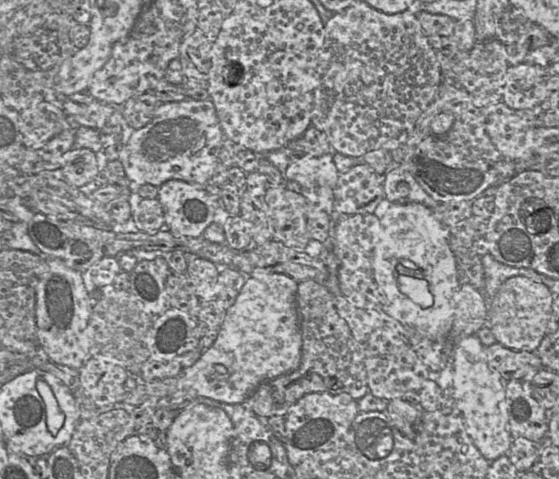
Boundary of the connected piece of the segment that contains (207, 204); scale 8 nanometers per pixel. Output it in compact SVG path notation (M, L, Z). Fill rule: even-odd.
M170 179L159 187L157 199L164 211L164 229L174 236L200 238L209 225L220 219L221 198L210 195L203 185Z

